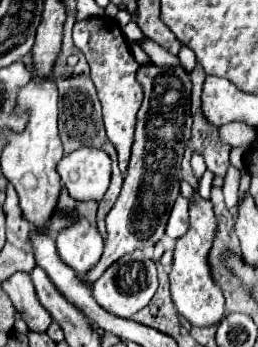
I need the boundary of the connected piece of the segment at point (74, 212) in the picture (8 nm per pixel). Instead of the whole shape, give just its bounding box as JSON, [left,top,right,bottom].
[47,187,97,237]

